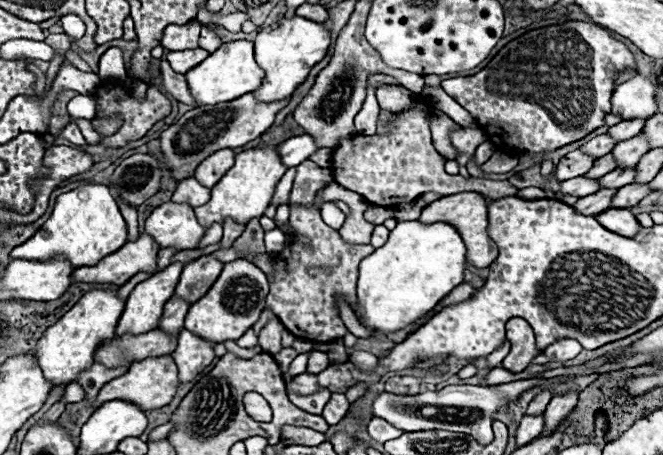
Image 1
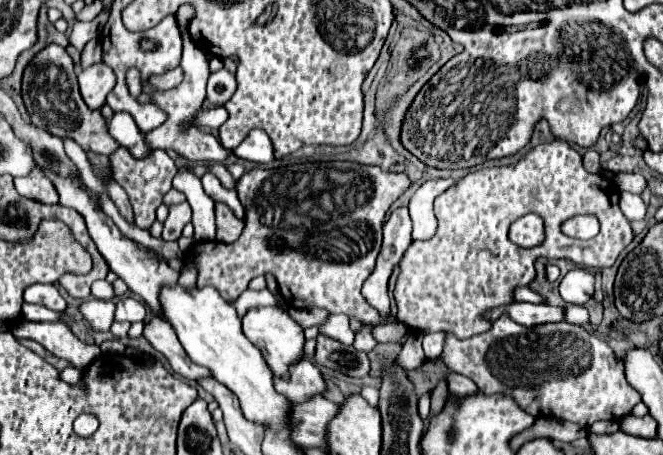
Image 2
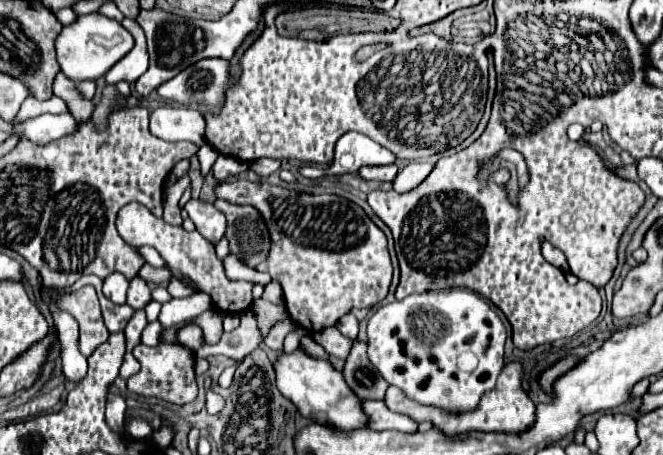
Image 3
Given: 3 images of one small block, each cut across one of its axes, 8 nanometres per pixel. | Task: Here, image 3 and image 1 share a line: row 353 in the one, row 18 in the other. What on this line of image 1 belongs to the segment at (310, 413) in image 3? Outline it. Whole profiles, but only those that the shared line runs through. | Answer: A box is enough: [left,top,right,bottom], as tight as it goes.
[252,16,330,102]

